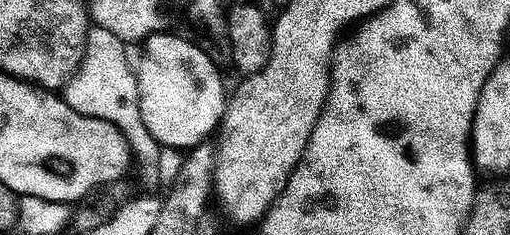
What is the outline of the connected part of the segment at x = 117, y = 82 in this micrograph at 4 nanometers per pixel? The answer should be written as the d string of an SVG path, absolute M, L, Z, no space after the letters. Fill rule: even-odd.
M90 29L85 59L79 72L65 86L63 97L68 106L75 108L75 112L115 124L128 140L136 165L143 168L144 182L153 186L159 180L157 168L163 148L143 123L137 72L134 63L129 63L129 50L130 47L112 32Z

